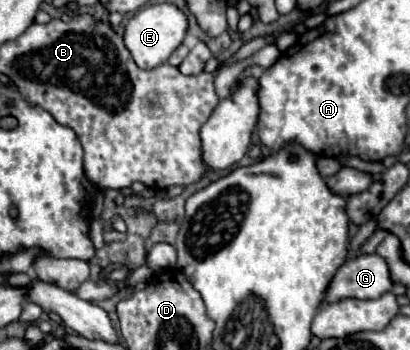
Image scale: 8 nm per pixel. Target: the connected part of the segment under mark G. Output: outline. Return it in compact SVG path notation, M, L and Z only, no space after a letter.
M377 253L373 255L359 255L355 259L345 261L339 271L335 273L327 295L325 303L333 303L345 297L353 299L377 299L383 293L391 291L393 281L389 275L387 261L379 257Z

